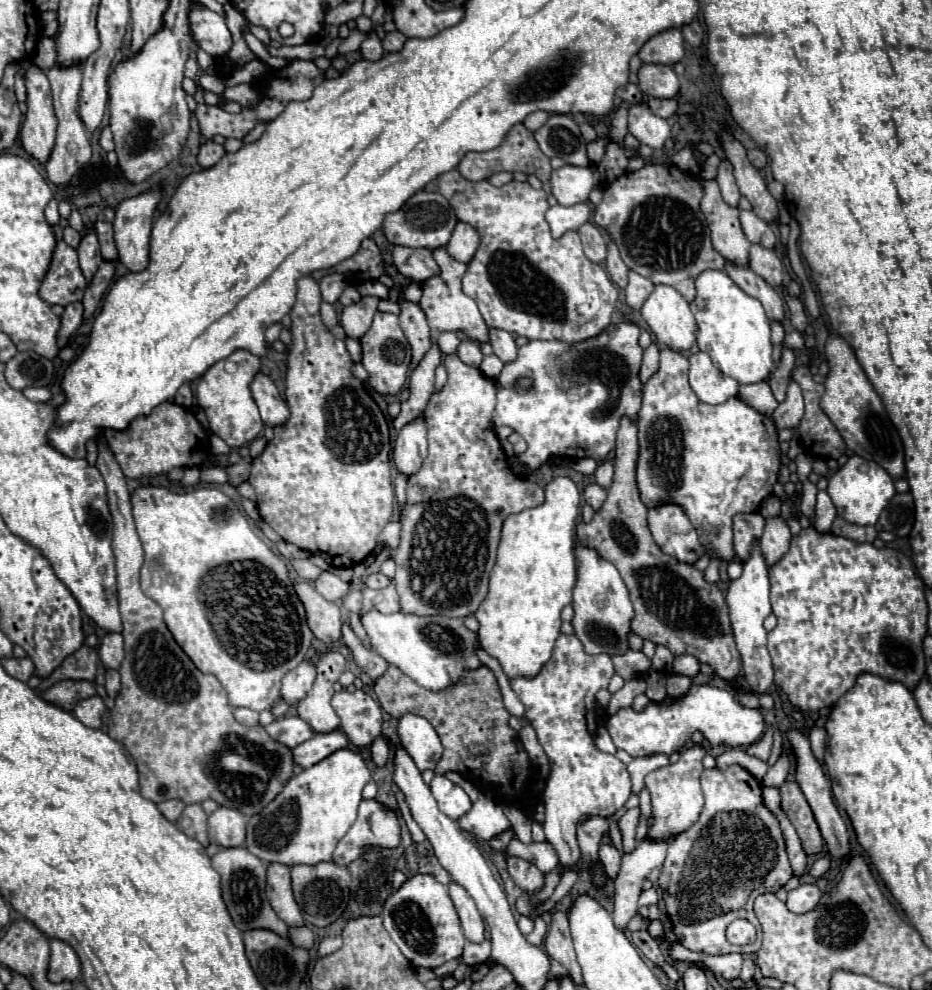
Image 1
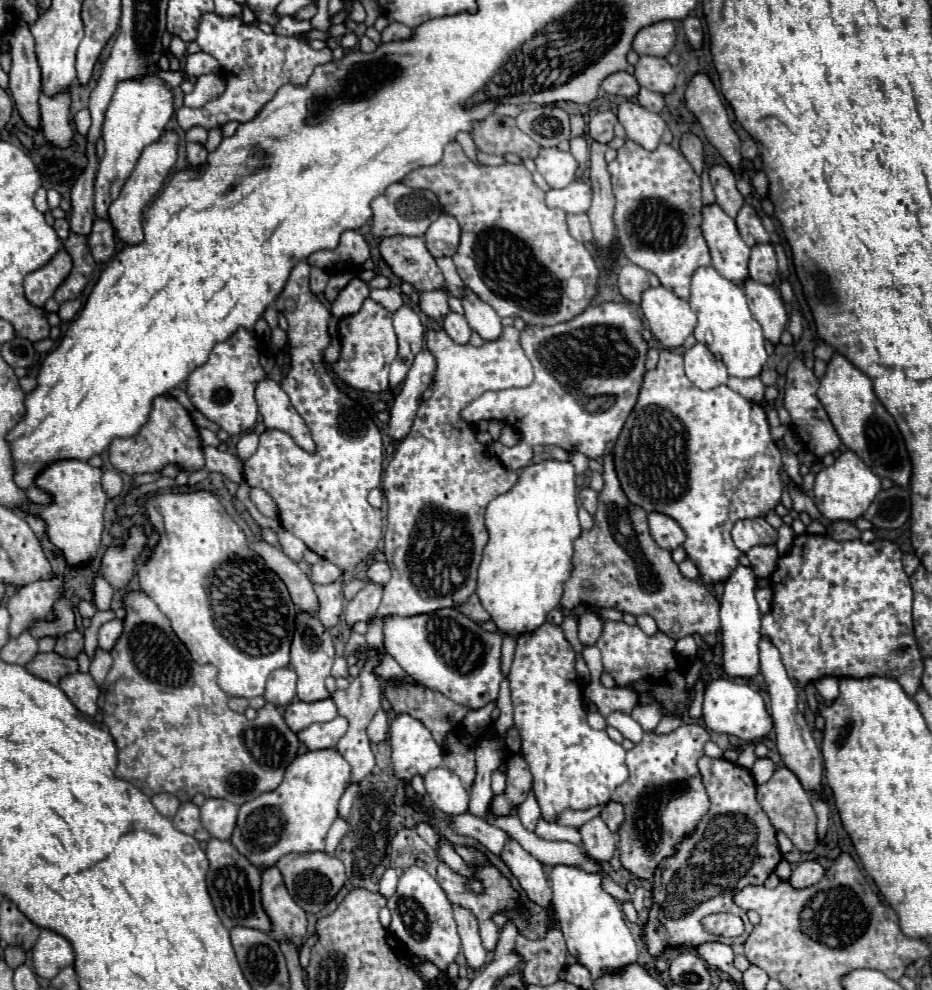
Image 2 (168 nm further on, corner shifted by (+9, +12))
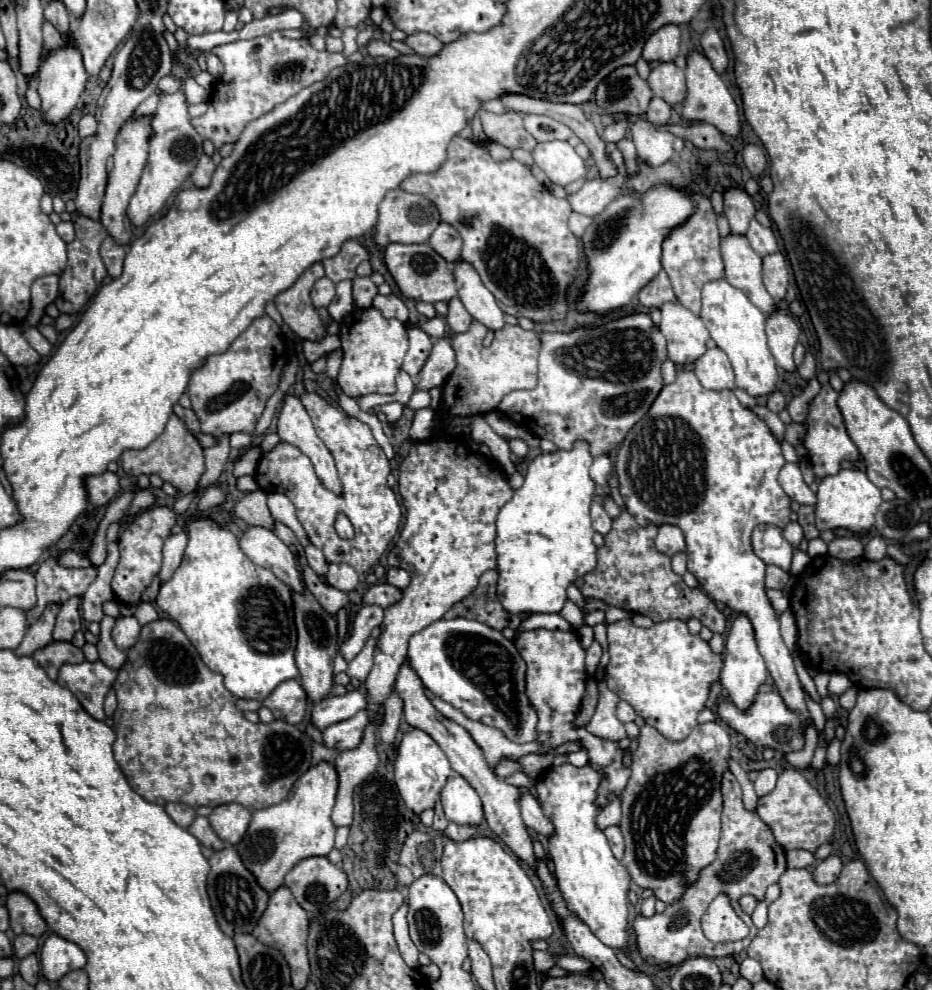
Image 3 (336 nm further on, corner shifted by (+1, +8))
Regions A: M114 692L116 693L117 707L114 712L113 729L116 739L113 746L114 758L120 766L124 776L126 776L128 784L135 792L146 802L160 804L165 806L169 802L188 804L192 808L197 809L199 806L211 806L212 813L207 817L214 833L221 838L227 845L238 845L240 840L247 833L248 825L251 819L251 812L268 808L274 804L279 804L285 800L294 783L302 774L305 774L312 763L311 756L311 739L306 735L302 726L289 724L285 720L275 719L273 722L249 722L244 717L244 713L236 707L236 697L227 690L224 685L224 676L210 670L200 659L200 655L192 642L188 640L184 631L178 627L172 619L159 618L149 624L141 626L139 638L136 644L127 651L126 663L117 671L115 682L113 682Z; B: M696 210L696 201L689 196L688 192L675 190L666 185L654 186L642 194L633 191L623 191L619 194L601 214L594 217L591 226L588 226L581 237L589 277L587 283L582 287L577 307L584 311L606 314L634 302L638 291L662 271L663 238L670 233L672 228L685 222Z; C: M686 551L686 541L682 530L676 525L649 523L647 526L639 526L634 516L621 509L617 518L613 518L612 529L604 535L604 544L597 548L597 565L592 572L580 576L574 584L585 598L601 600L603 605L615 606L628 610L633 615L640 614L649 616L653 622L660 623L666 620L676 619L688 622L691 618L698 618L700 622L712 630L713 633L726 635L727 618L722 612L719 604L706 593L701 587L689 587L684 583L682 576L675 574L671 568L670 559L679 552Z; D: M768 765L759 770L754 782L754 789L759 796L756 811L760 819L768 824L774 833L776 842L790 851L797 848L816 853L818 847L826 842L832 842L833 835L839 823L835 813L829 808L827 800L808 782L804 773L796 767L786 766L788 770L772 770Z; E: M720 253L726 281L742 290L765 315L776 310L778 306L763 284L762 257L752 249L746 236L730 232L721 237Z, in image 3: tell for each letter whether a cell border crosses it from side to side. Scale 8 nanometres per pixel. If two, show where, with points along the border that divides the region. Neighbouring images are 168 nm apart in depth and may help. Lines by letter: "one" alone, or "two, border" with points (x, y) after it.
A: two, border (213, 808), (222, 803), (237, 802), (243, 805), (250, 813)
B: one
C: two, border (659, 527), (656, 530), (654, 545), (662, 553), (670, 557)
D: two, border (779, 772), (775, 786), (769, 792), (759, 797)
E: one

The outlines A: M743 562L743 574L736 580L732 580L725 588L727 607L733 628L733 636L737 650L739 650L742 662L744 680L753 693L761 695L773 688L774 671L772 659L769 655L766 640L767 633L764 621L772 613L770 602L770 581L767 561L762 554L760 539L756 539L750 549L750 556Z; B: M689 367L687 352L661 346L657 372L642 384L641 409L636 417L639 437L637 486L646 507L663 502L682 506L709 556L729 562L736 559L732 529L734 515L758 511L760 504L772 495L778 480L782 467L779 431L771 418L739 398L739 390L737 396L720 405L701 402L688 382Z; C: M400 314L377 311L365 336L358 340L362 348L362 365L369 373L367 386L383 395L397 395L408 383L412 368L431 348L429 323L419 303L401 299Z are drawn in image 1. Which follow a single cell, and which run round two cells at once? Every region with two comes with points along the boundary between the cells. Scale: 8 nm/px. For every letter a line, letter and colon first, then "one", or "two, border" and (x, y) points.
A: one
B: one
C: two, border (398, 315), (399, 325), (411, 350), (411, 368)

